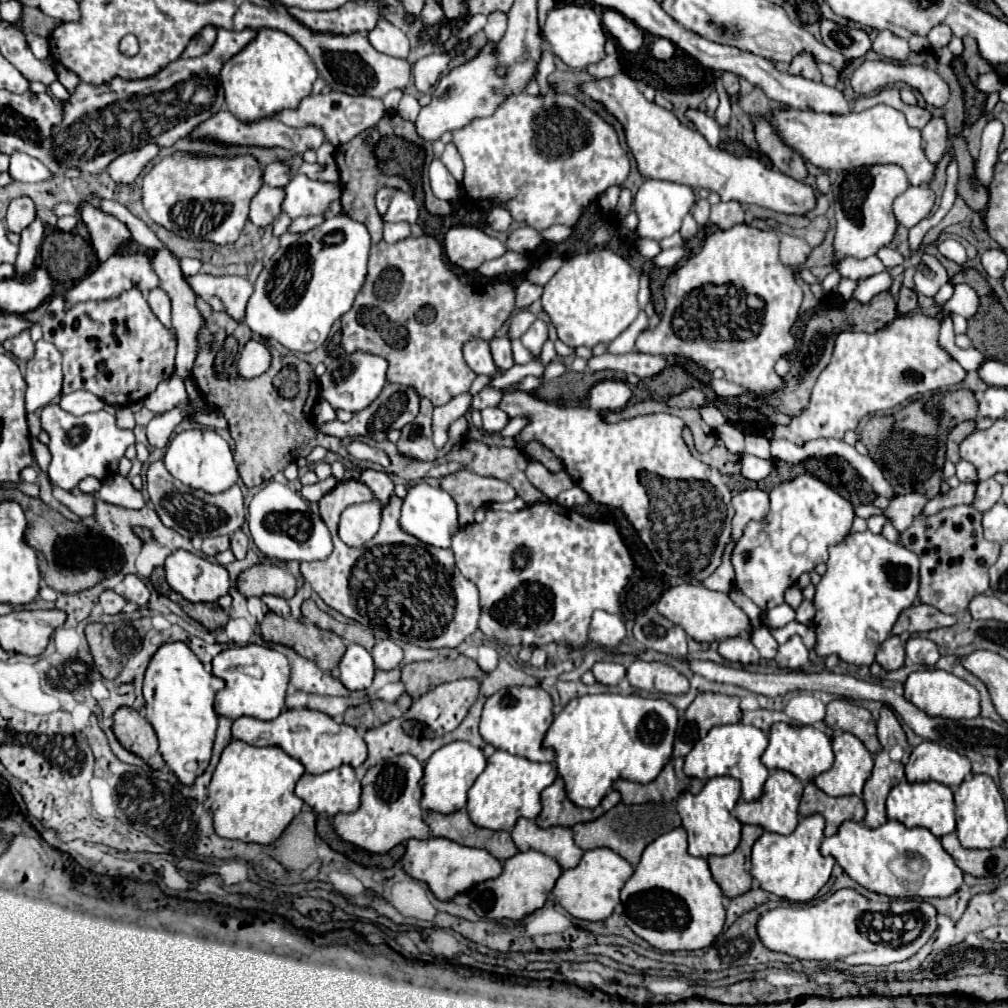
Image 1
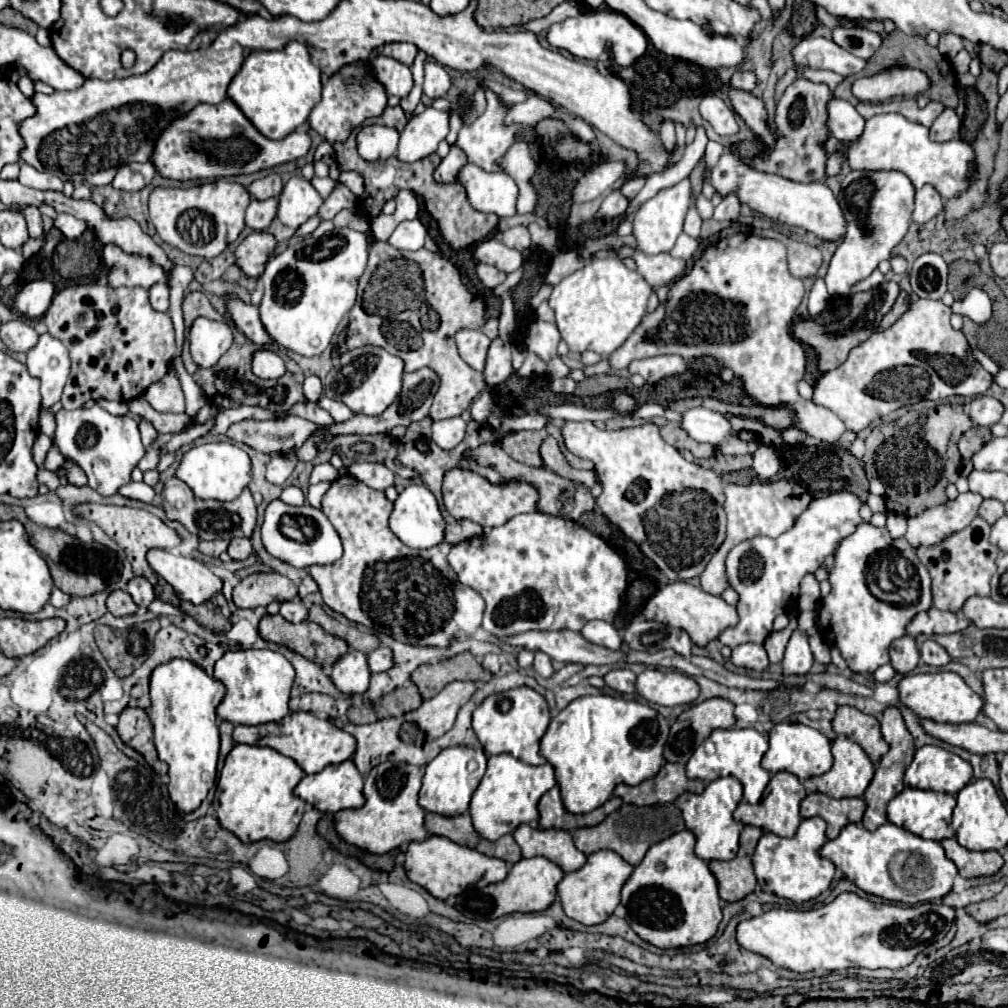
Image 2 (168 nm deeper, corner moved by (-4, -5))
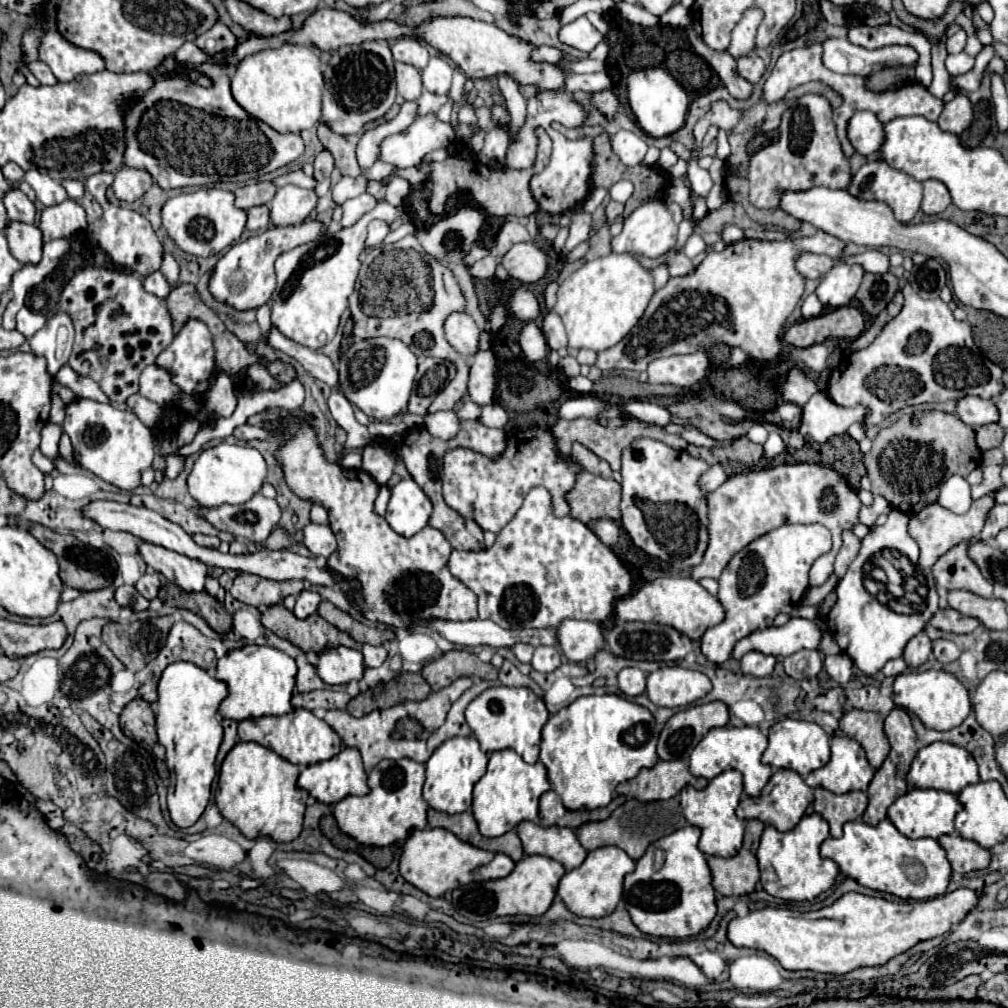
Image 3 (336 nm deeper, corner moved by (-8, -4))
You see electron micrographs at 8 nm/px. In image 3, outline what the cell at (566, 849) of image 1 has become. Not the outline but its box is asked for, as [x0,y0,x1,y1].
[516,821,588,871]

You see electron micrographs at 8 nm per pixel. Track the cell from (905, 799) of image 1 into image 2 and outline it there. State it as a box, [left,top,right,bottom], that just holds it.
[888,788,956,840]

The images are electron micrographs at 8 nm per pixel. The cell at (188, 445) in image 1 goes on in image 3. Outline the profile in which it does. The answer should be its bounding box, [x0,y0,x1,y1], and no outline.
[188,441,266,507]

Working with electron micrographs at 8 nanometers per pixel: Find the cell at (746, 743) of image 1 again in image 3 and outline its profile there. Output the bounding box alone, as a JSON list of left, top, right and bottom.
[690,725,772,797]

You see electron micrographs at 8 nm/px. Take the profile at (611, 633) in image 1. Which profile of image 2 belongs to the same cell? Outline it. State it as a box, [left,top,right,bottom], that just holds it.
[580,620,622,650]

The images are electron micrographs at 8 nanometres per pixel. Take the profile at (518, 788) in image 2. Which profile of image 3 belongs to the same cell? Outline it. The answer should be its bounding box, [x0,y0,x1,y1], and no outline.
[472,749,552,837]

